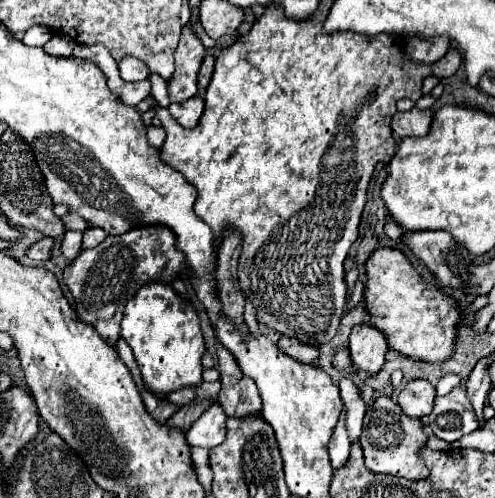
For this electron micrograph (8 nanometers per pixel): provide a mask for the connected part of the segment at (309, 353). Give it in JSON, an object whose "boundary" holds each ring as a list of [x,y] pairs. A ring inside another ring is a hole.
{"boundary":[[[281,337],[279,345],[289,357],[293,357],[293,359],[297,359],[301,363],[315,363],[315,361],[319,361],[319,353],[321,353],[319,347],[305,345],[305,343],[301,343],[297,339],[289,339],[289,337]]]}

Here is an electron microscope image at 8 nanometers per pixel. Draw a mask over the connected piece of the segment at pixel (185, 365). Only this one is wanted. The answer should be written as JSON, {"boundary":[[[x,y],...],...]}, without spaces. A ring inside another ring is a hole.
{"boundary":[[[145,283],[125,305],[121,321],[121,337],[133,349],[143,381],[155,397],[165,399],[167,393],[181,387],[195,387],[201,379],[201,357],[205,339],[195,307],[185,301],[167,283]]]}

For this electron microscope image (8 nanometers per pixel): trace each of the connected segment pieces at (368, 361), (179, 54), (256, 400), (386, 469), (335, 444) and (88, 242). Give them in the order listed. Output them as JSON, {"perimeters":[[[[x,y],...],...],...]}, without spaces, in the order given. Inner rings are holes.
{"perimeters":[[[[361,323],[353,327],[349,339],[349,351],[351,351],[351,361],[359,371],[375,375],[385,363],[387,349],[389,347],[385,335],[373,325]]],[[[187,25],[181,33],[181,41],[175,51],[177,67],[169,81],[169,97],[173,103],[183,103],[189,97],[197,95],[197,73],[199,73],[203,57],[205,57],[205,49],[201,41]]],[[[217,339],[217,355],[219,355],[219,373],[221,373],[221,391],[217,395],[217,403],[223,405],[229,417],[249,417],[261,415],[261,397],[253,379],[241,373],[235,357],[219,343]]],[[[379,397],[365,413],[363,433],[361,433],[361,447],[365,465],[373,473],[383,475],[397,475],[411,481],[419,481],[429,477],[429,469],[425,467],[419,451],[425,447],[427,435],[423,431],[423,423],[419,419],[409,419],[401,413],[401,407],[393,403],[391,397]]],[[[343,405],[343,413],[333,429],[333,437],[331,437],[331,443],[329,443],[329,455],[331,455],[331,465],[333,469],[341,469],[349,457],[349,437],[347,437],[347,429],[345,429],[345,413],[347,413],[347,407]]],[[[101,228],[87,229],[85,233],[82,233],[82,249],[90,249],[99,245],[105,237],[107,237],[107,233]]]]}

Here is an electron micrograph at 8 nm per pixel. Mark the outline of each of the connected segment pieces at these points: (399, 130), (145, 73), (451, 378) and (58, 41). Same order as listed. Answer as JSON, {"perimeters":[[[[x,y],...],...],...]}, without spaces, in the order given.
{"perimeters":[[[[413,107],[411,111],[395,113],[391,127],[393,127],[393,133],[403,139],[409,135],[427,135],[431,129],[431,121],[433,121],[433,109],[427,109],[427,113],[425,113],[417,107]]],[[[123,57],[119,63],[119,75],[123,81],[129,81],[129,83],[137,83],[137,81],[143,81],[147,79],[151,73],[147,69],[147,65],[143,65],[143,61],[137,61],[135,57]]],[[[445,375],[439,383],[437,383],[437,393],[439,395],[447,395],[455,385],[459,385],[461,379],[457,375]]],[[[55,35],[43,45],[43,49],[55,57],[69,57],[73,47],[75,47],[75,41],[71,37],[65,37],[65,35]]]]}

